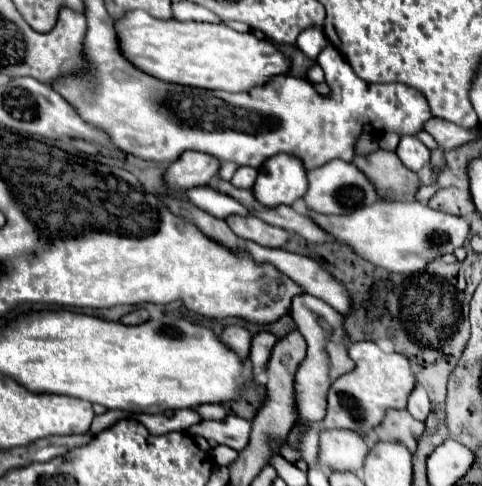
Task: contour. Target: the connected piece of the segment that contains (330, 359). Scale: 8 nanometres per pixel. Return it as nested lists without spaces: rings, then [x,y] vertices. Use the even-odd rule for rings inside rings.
[[[298,294],[292,300],[292,310],[290,310],[298,332],[306,338],[308,342],[308,354],[304,362],[300,364],[296,372],[296,394],[298,394],[298,418],[304,420],[322,420],[326,414],[326,392],[330,384],[350,372],[354,368],[354,362],[348,360],[346,344],[344,342],[344,328],[342,328],[342,314],[336,312],[330,304],[324,300],[312,296],[312,294]]]

